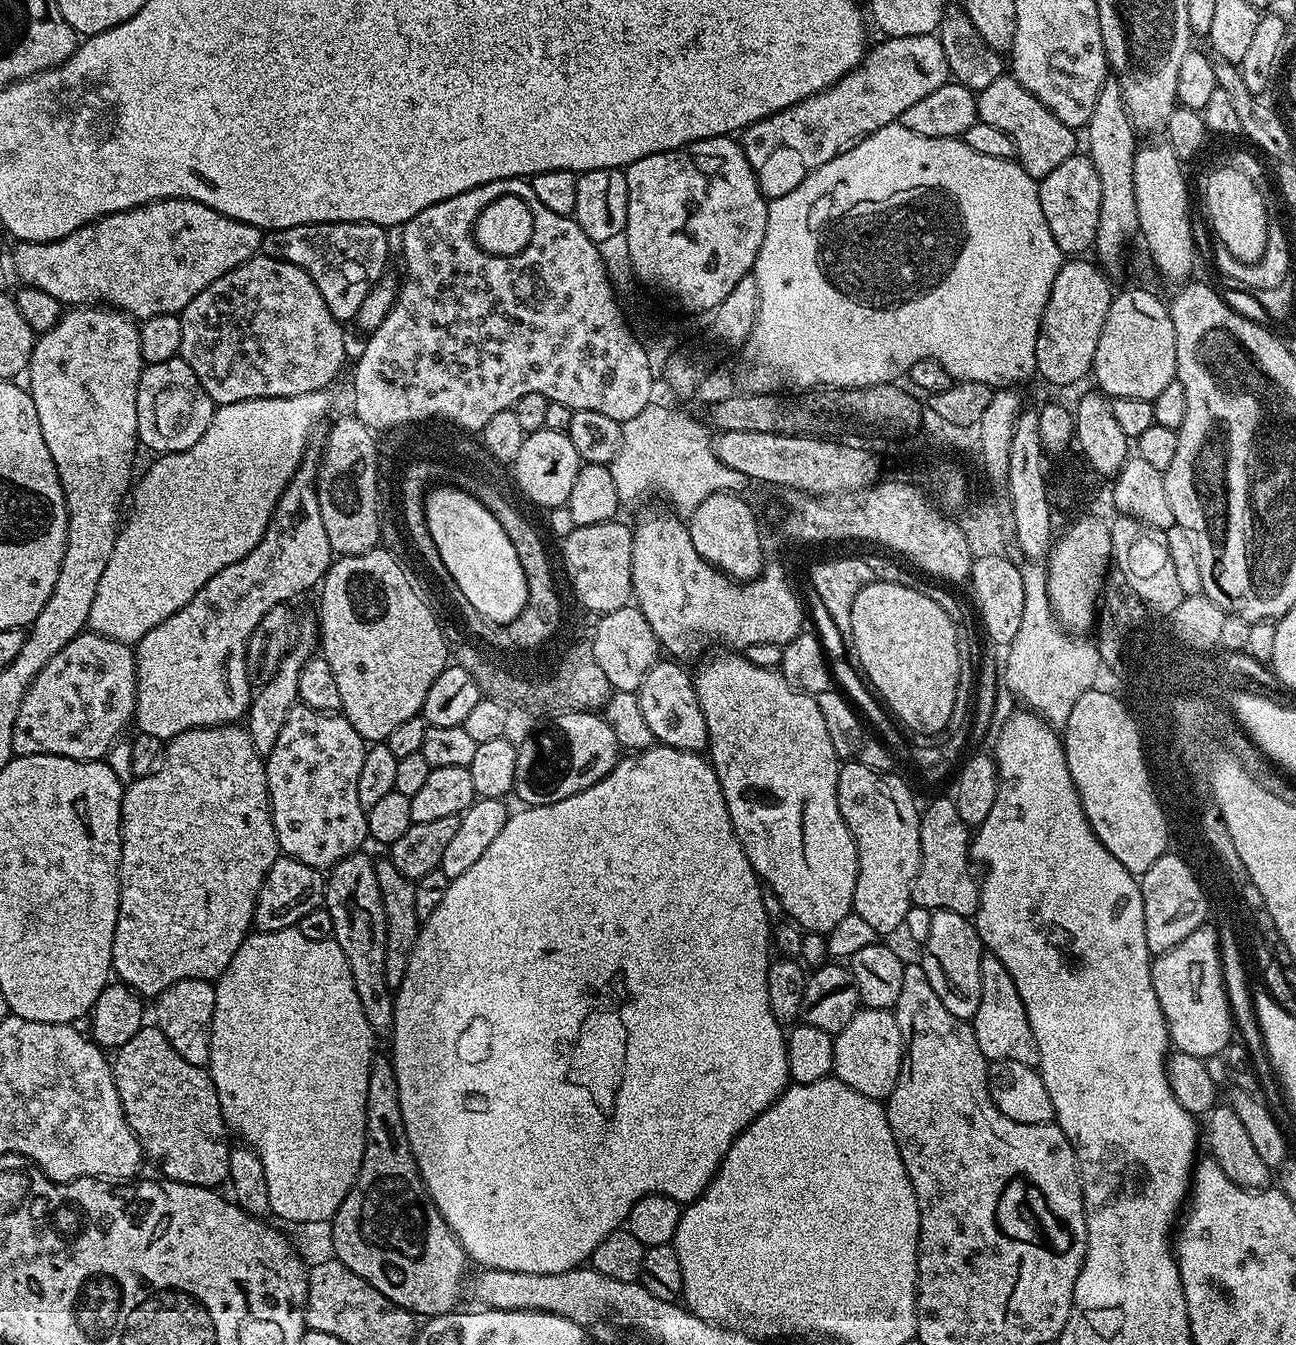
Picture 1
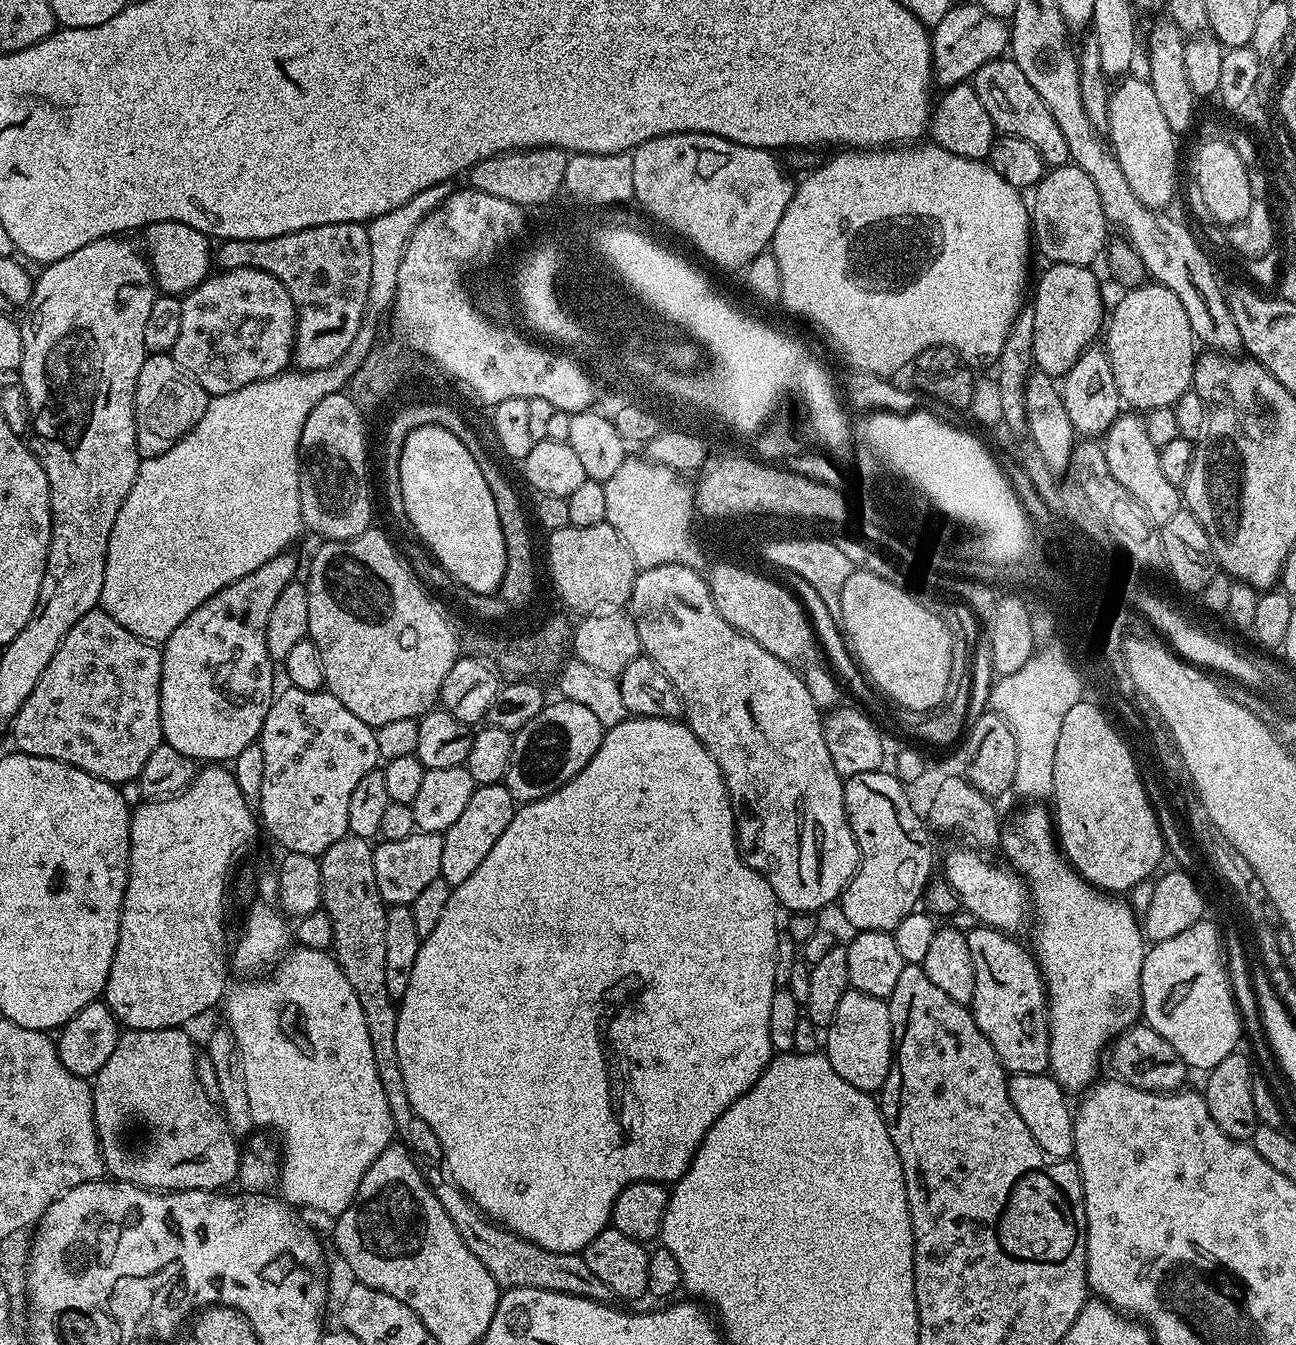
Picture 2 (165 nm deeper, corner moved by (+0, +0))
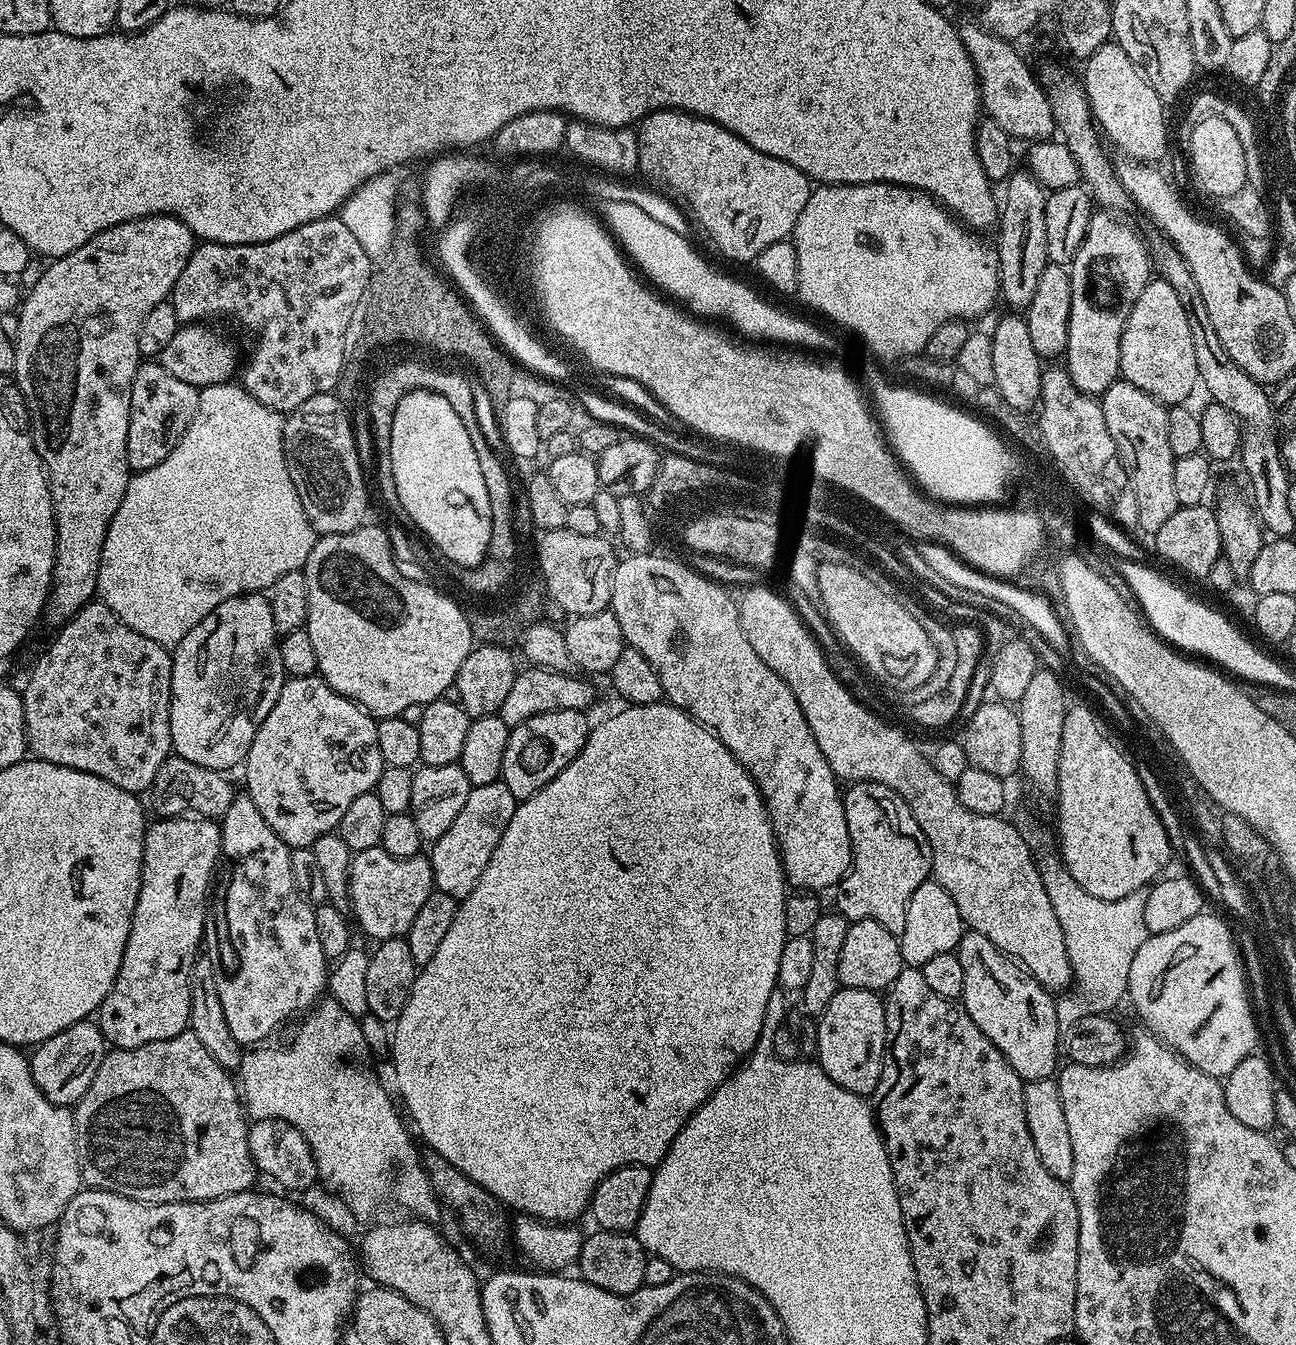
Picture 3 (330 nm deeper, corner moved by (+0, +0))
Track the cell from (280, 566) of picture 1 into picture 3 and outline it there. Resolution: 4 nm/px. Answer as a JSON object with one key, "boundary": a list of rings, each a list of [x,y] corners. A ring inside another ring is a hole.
{"boundary":[[[249,592],[247,596],[235,596],[222,602],[222,606],[206,614],[206,618],[202,618],[202,622],[198,622],[172,652],[170,734],[175,755],[217,770],[243,765],[254,742],[254,734],[258,734],[258,726],[262,726],[274,702],[278,702],[278,694],[282,694],[285,679],[280,640],[267,595]]]}

